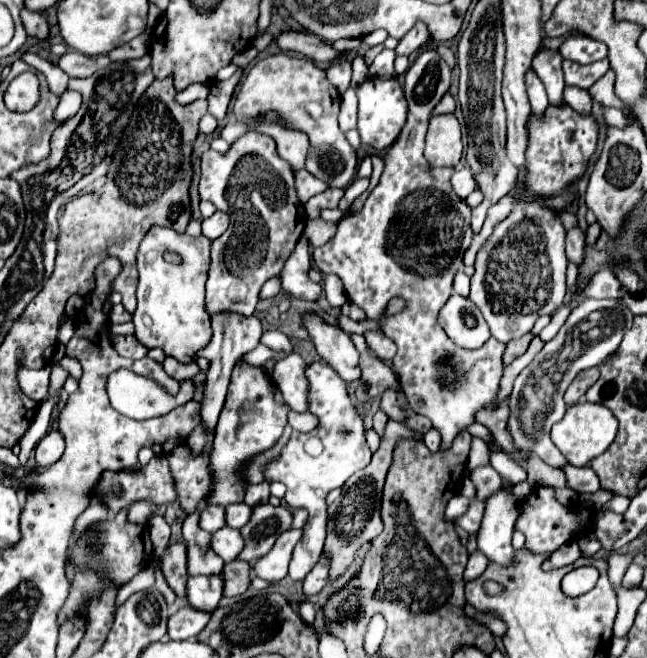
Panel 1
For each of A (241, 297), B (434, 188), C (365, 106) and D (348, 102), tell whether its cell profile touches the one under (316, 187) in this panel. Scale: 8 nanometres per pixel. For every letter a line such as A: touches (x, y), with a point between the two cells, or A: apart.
A: touches (296, 191)
B: apart
C: apart
D: apart

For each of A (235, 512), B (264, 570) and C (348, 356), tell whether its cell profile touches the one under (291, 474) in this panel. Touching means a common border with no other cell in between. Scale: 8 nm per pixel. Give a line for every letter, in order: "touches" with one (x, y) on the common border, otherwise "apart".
A: apart
B: touches (292, 552)
C: touches (334, 370)

